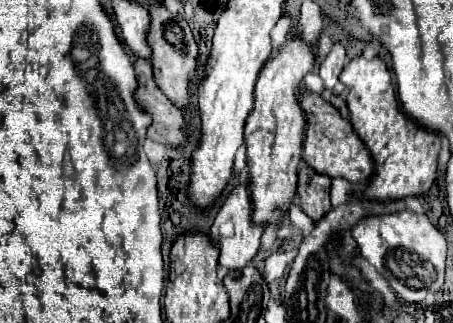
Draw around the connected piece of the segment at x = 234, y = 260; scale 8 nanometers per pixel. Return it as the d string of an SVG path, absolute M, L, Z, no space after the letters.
M246 184L236 186L230 192L230 196L226 198L224 206L220 208L220 212L218 212L218 216L216 216L214 224L212 224L212 230L210 230L210 240L220 250L218 264L222 268L226 268L226 270L240 270L240 268L244 268L254 258L254 254L258 252L260 236L262 236L262 228L254 226L250 222L250 198L248 198Z

